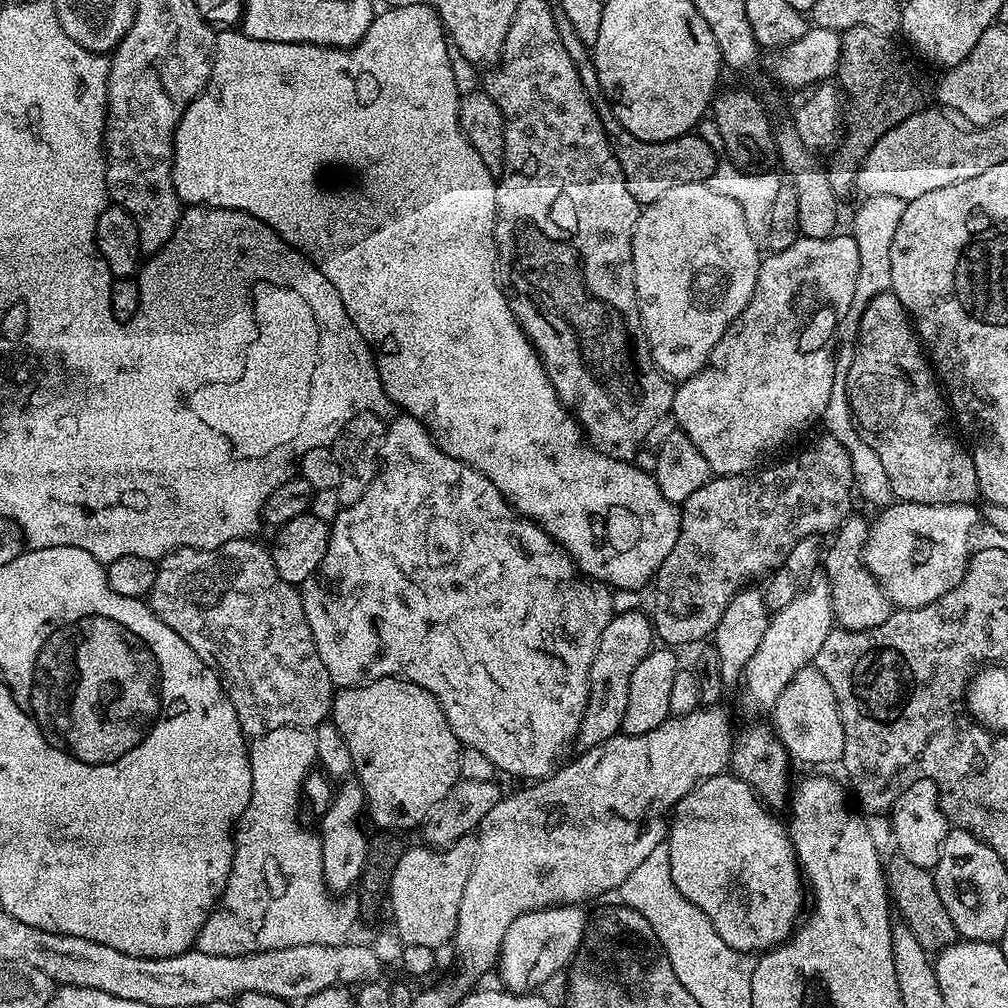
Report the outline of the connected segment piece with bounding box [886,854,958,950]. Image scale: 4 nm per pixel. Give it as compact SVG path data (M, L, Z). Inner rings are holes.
M896 854L886 864L888 878L888 894L899 919L908 925L909 930L918 938L923 948L939 950L956 943L958 933L954 922L950 922L950 914L946 914L946 906L942 906L942 898L938 898L936 877L922 866L914 866L905 856Z

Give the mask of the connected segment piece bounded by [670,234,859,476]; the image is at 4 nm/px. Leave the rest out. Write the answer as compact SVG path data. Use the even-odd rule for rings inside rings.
M837 234L835 236L828 236L826 238L806 238L805 236L800 236L793 244L790 246L786 246L786 250L782 250L781 252L774 252L768 255L765 255L760 262L760 269L758 270L758 282L754 286L754 294L750 298L750 302L746 302L746 310L742 310L742 314L738 314L738 318L734 318L734 322L729 326L726 330L726 334L722 334L722 338L718 341L718 343L714 346L714 350L708 356L708 365L704 367L702 370L698 370L698 374L694 374L688 380L681 380L679 383L675 385L674 391L672 393L672 411L670 413L676 420L676 426L679 431L684 432L686 434L686 438L690 438L690 442L694 442L694 446L698 446L698 450L702 450L702 458L706 458L706 462L708 463L709 469L717 476L742 476L749 472L755 472L757 469L761 467L765 463L764 460L768 455L771 454L775 448L780 448L784 443L787 442L791 436L796 436L799 434L803 428L808 428L812 423L819 421L821 417L824 415L824 411L826 410L826 402L830 402L830 390L834 390L834 370L835 370L835 350L836 344L834 341L836 340L836 332L839 329L840 319L843 318L843 315L846 314L847 310L850 308L851 298L854 297L854 288L855 283L858 280L859 274L859 260L858 260L858 245L855 242L855 238L851 234ZM756 400L766 400L764 404L770 404L770 408L778 402L778 408L780 408L780 416L730 416L730 408L752 408L752 404L760 404L760 402L756 402Z

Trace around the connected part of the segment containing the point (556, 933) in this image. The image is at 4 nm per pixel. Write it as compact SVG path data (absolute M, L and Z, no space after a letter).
M555 904L552 908L539 908L538 910L530 910L526 914L518 914L518 918L514 918L514 922L510 922L510 930L506 930L506 934L502 938L502 946L500 947L500 958L498 961L498 972L500 968L500 980L505 989L510 992L515 992L517 994L532 994L537 991L536 988L539 984L544 984L548 979L551 978L555 972L560 972L572 959L576 956L576 951L580 948L580 943L583 942L584 936L586 940L586 933L590 928L590 916L589 913L584 913L585 909L579 904Z

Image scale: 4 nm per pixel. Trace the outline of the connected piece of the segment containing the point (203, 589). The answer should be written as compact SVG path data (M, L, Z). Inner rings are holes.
M249 538L217 548L180 548L157 563L150 593L152 613L216 671L248 738L279 728L315 729L329 719L334 695L332 679L326 666L322 666L322 658L318 658L310 626L299 605L297 585L286 582L274 570L271 551L256 542Z

